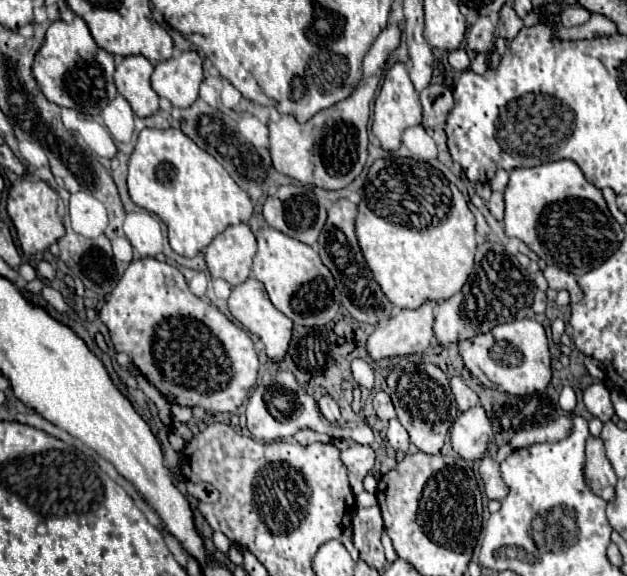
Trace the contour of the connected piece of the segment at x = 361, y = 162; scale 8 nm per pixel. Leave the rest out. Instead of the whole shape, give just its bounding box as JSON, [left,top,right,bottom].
[267,26,401,190]

